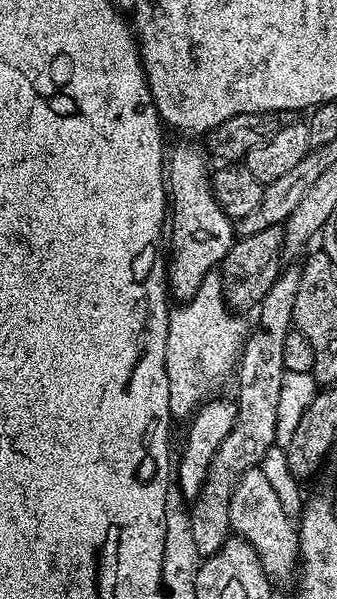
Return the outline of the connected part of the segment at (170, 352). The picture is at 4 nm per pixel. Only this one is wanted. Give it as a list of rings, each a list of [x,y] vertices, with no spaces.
[[[212,273],[207,275],[201,281],[201,285],[197,289],[197,293],[193,295],[191,299],[178,304],[179,306],[176,310],[175,308],[170,312],[167,321],[167,335],[166,335],[166,345],[165,345],[165,365],[166,365],[166,377],[169,380],[169,409],[172,418],[176,420],[183,419],[186,420],[189,416],[192,416],[197,408],[212,399],[216,398],[220,394],[219,391],[227,383],[227,378],[232,378],[233,372],[236,370],[237,364],[239,362],[239,357],[243,349],[243,344],[246,343],[249,334],[249,323],[246,323],[244,316],[242,314],[236,313],[232,308],[228,307],[225,297],[223,296],[223,290],[221,289],[221,281],[219,280],[218,274]]]

